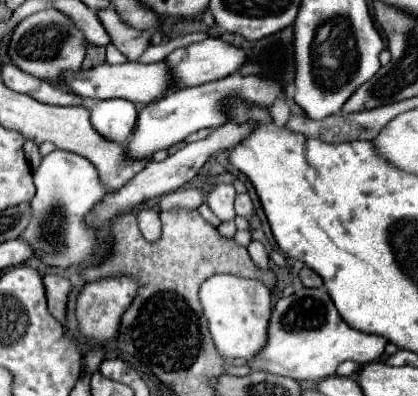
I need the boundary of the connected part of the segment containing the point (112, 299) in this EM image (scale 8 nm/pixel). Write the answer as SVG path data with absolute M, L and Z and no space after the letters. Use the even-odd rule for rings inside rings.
M107 278L85 284L77 298L77 320L81 334L93 340L95 344L105 344L113 340L119 332L121 316L135 298L135 294L137 294L137 282L133 278Z

